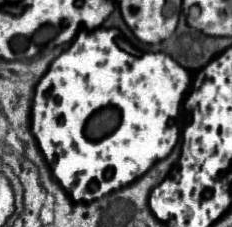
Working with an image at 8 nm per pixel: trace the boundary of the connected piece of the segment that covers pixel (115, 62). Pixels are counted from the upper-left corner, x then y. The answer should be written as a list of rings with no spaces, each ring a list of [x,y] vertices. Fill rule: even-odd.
[[[119,29],[81,31],[39,81],[31,131],[69,197],[89,203],[137,181],[173,151],[181,137],[175,121],[189,85],[191,73],[169,55],[129,53]]]

